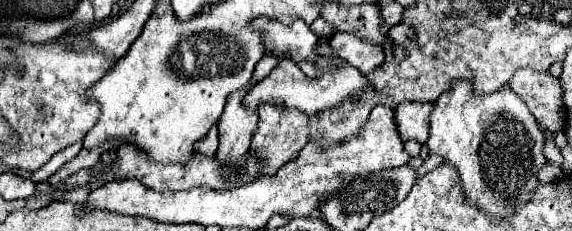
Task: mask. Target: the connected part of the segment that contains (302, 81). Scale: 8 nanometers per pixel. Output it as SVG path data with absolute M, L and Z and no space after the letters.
M320 57L318 67L322 69L322 75L316 79L308 79L294 61L282 59L280 65L276 69L272 69L272 73L268 77L264 77L258 85L254 85L248 91L248 95L244 97L244 105L248 105L250 109L256 109L260 103L272 103L272 105L280 105L280 107L296 107L306 115L316 115L324 109L332 109L332 107L340 105L346 97L370 87L370 81L358 69L354 69L346 63L332 65L328 59Z

